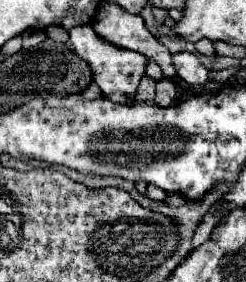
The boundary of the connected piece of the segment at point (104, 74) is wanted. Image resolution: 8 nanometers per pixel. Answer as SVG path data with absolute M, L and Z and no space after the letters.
M90 25L74 27L70 31L70 43L74 47L74 53L92 67L94 81L100 85L106 99L110 99L114 103L130 103L130 101L134 101L140 79L144 77L146 65L150 61L148 57L144 57L144 55L140 55L136 51L118 49L118 47L114 47L110 43L104 43L104 39L98 39L98 35L94 33L94 29Z

